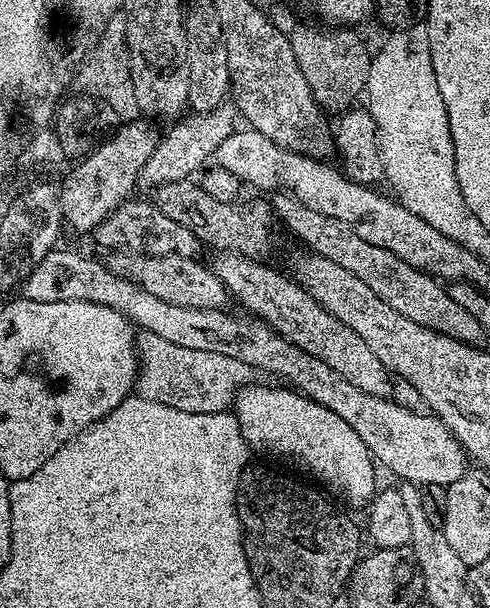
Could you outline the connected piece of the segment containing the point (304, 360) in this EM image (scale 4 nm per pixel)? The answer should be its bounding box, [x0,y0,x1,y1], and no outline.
[22,251,467,486]

